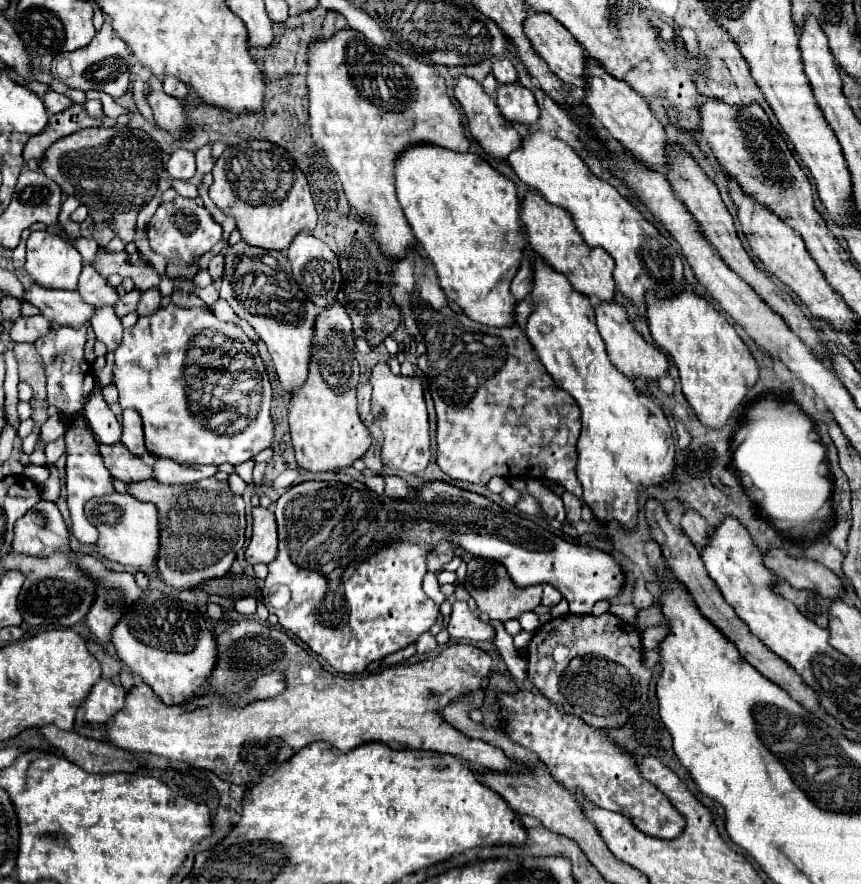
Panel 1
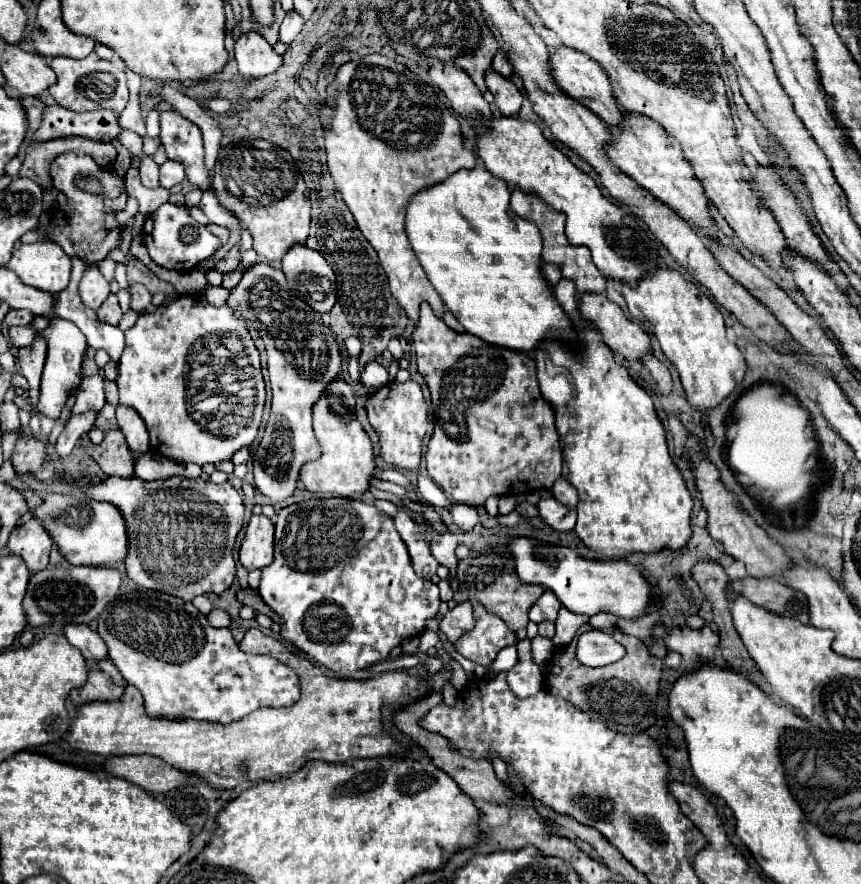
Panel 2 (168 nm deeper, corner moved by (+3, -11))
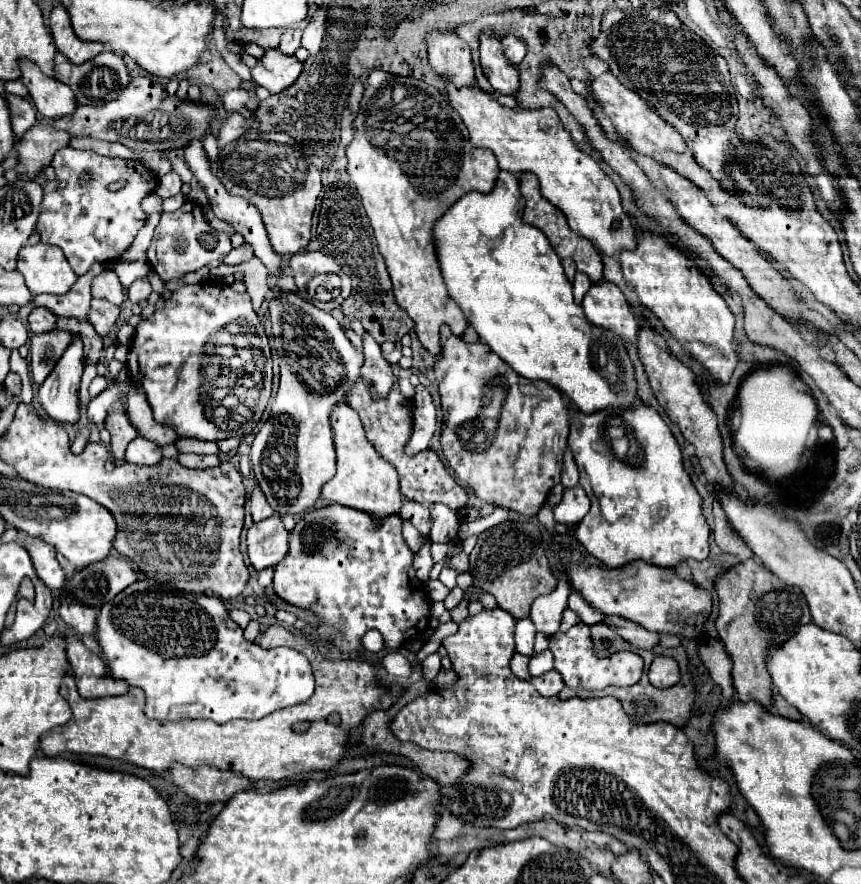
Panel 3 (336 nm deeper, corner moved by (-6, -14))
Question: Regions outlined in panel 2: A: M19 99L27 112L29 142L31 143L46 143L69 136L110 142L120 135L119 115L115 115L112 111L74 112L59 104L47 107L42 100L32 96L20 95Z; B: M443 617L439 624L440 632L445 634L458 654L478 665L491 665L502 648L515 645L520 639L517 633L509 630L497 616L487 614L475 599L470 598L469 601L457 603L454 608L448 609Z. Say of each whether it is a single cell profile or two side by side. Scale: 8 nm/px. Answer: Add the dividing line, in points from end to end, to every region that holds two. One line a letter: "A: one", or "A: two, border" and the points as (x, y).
A: two, border (47, 107), (44, 110), (37, 130), (30, 134)
B: two, border (469, 600), (474, 618), (473, 626), (453, 644)

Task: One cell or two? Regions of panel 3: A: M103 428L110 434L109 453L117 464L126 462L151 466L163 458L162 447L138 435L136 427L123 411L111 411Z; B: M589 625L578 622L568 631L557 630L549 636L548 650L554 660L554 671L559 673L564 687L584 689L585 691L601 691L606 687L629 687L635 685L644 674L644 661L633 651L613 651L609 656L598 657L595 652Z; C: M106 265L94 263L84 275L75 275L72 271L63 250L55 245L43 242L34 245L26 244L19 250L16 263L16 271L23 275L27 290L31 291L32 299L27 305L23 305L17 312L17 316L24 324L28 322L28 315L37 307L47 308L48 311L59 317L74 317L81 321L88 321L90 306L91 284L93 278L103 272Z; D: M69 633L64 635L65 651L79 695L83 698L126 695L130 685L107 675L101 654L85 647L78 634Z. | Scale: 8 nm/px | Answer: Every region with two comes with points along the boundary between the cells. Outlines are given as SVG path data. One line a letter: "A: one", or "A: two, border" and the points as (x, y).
A: two, border (137, 434), (126, 445), (123, 451), (124, 460)
B: one
C: two, border (78, 276), (70, 289), (60, 294), (32, 294)
D: one

